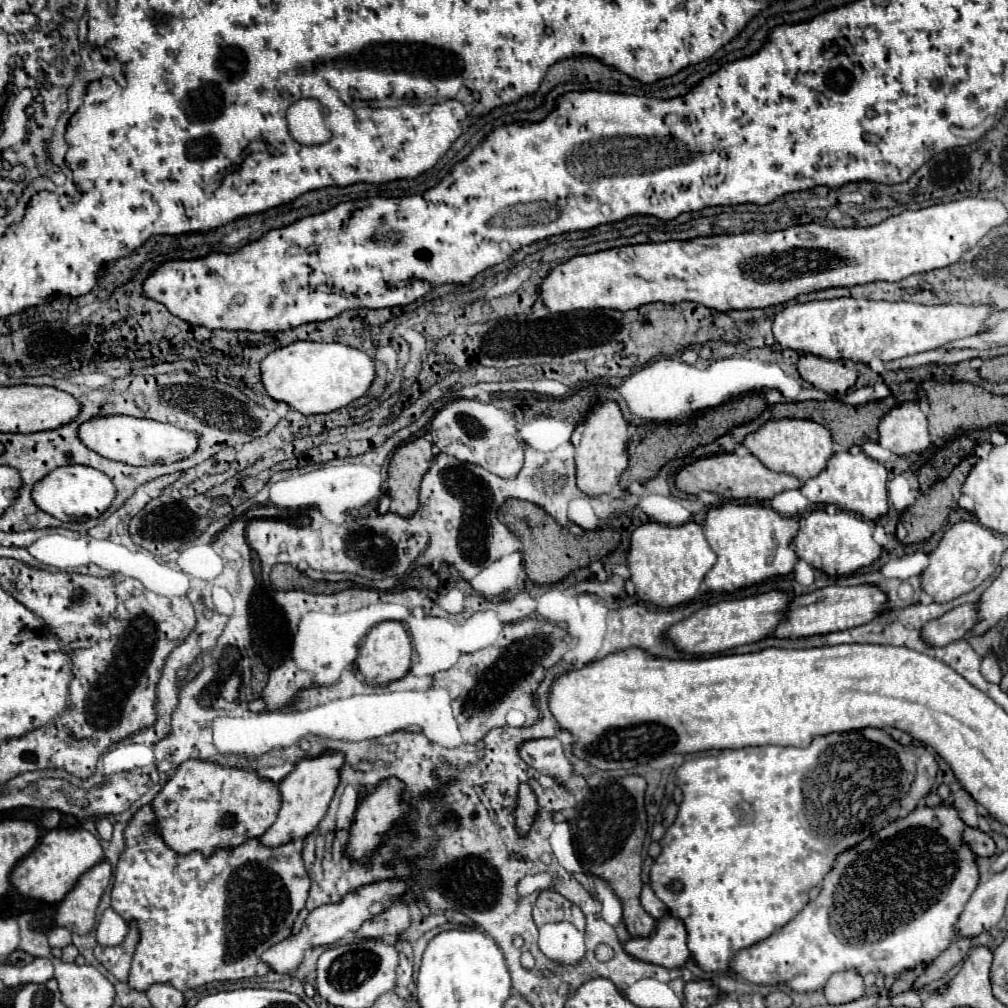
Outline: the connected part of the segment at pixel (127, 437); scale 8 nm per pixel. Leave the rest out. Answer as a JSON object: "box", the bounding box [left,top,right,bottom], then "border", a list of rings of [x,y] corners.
{"box":[78,415,196,465],"border":[[[104,415],[92,417],[78,427],[80,441],[96,451],[98,455],[122,461],[128,465],[156,465],[156,463],[174,463],[190,457],[196,451],[196,435],[184,429],[178,429],[168,423],[160,423],[154,419],[138,419],[128,415]]]}

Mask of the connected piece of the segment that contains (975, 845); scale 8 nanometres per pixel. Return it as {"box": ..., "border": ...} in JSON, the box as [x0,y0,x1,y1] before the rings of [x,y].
{"box":[962,827,996,857],"border":[[[966,827],[964,833],[962,833],[962,839],[972,849],[972,853],[978,855],[978,857],[992,857],[994,851],[996,851],[992,837],[988,833],[980,831],[980,829]]]}

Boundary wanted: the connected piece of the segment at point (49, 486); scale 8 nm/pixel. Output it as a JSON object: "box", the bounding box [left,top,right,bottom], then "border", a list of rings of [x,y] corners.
{"box":[32,465,116,521],"border":[[[86,465],[56,467],[46,477],[42,477],[32,489],[32,501],[36,503],[36,507],[60,521],[80,521],[86,517],[98,517],[110,507],[114,495],[116,489],[112,481],[98,469]]]}

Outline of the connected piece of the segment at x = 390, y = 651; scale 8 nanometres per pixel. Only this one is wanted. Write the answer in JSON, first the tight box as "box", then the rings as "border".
{"box":[356,621,412,685],"border":[[[382,621],[376,627],[372,627],[370,633],[366,635],[362,647],[358,649],[356,665],[366,681],[372,681],[372,685],[384,685],[384,683],[396,681],[408,673],[410,657],[412,657],[412,643],[410,643],[410,635],[408,635],[404,623]]]}

